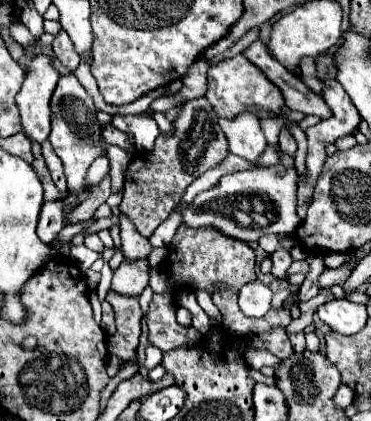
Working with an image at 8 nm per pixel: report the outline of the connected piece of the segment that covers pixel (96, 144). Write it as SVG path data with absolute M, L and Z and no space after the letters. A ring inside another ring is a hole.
M66 74L66 76L60 76L60 80L58 80L58 86L50 100L50 108L52 108L52 132L50 132L48 140L64 164L68 192L80 194L80 192L84 192L84 178L86 178L90 164L104 152L104 148L100 144L96 106L92 102L92 98L88 98L88 94L86 94L84 86L78 82L78 78L74 74Z

